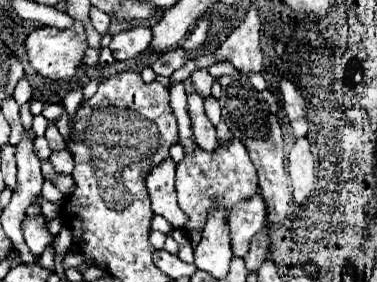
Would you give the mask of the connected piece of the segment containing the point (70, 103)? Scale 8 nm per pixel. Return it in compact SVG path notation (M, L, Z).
M74 89L74 91L70 91L66 97L64 97L64 107L66 107L66 111L68 111L68 119L70 119L70 127L72 127L72 117L74 117L74 111L76 111L76 107L80 105L80 101L82 101L82 89Z

